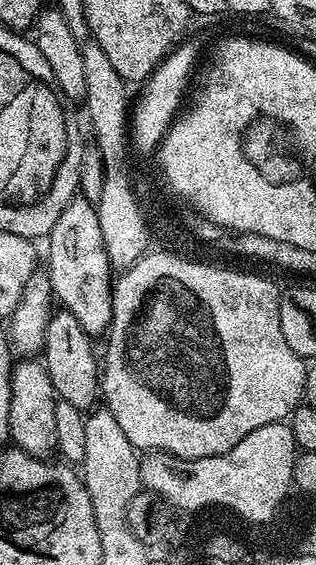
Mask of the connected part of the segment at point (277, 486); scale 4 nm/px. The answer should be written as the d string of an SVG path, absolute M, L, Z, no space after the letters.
M282 421L263 425L263 429L255 429L255 433L247 433L235 449L227 449L227 453L219 453L215 457L199 457L198 459L176 459L164 453L149 453L141 459L141 486L144 490L162 495L178 512L201 511L204 507L226 507L237 515L242 515L244 522L251 525L254 519L265 519L273 507L279 508L278 499L293 487L293 466L297 460L299 448L292 436L288 422Z

